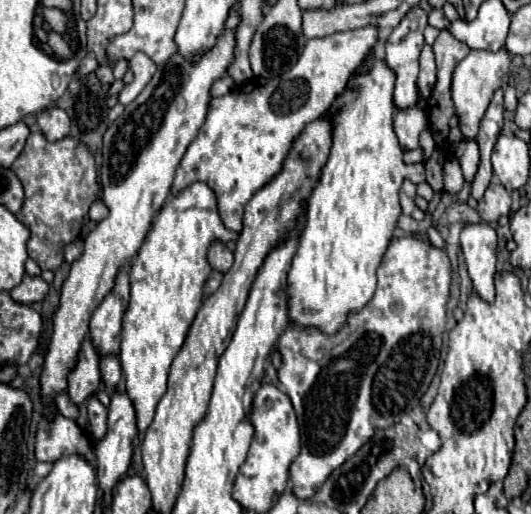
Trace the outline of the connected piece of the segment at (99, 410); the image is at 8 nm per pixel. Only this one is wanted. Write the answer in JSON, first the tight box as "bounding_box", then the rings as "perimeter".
{"bounding_box":[88,395,106,439],"perimeter":[[[92,395],[88,399],[88,419],[90,419],[90,431],[94,435],[94,439],[102,439],[106,433],[106,407],[96,399],[96,395]]]}

